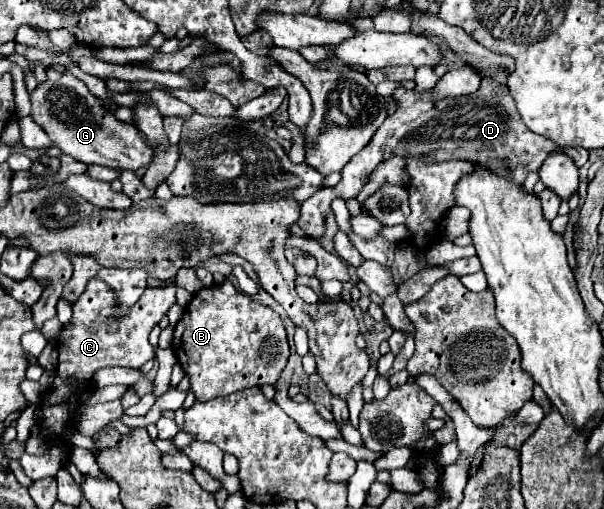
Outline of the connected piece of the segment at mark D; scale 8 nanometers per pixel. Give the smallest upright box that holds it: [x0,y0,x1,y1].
[298,78,588,238]

